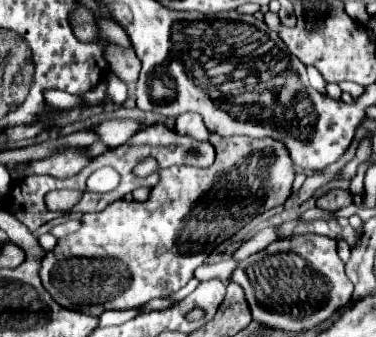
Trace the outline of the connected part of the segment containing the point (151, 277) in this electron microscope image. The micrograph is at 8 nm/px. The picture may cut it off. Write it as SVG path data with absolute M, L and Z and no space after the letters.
M210 135L216 137L216 161L212 167L208 169L198 169L198 167L170 167L166 171L162 171L160 175L160 183L152 189L150 197L146 201L134 201L134 199L118 199L114 203L110 203L104 211L98 213L84 213L80 219L80 229L76 233L70 233L62 239L58 239L56 247L52 251L46 251L46 255L40 259L40 279L44 289L52 295L52 299L62 305L62 307L70 307L76 311L84 311L88 315L102 315L108 309L132 309L132 307L140 307L146 305L148 301L156 299L156 297L168 297L170 293L176 293L178 289L182 289L192 277L194 277L194 269L200 267L208 255L214 251L216 245L220 245L222 241L230 239L234 233L238 233L244 225L248 225L256 215L282 205L288 197L290 197L290 189L292 189L292 181L294 181L294 165L290 163L290 157L286 155L286 149L282 149L280 143L274 143L272 139L246 139L246 137L236 137L236 139L218 139L218 135Z

